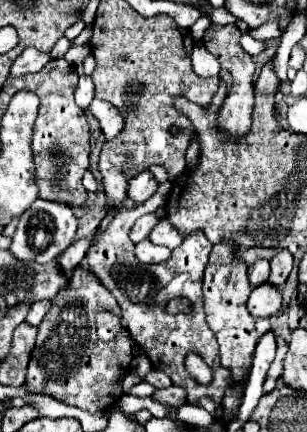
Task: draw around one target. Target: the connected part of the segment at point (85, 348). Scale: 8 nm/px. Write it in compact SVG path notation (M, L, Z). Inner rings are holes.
M76 268L74 274L70 276L68 286L62 288L62 292L58 292L58 296L54 296L50 312L44 316L44 320L38 326L38 338L36 338L36 346L34 346L32 360L28 364L28 376L26 376L26 386L30 390L40 392L40 388L44 388L44 394L48 394L64 404L72 404L80 410L86 410L86 412L110 410L116 404L116 400L122 394L122 378L126 376L128 370L132 370L132 358L134 358L132 340L130 340L130 334L126 332L126 326L122 326L110 342L100 340L96 334L96 314L102 310L112 312L120 318L118 302L100 284L100 280L90 270Z

